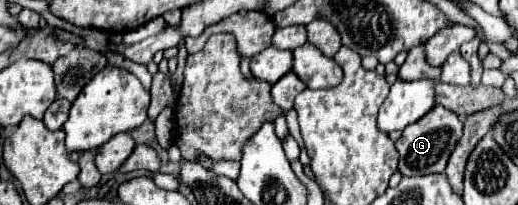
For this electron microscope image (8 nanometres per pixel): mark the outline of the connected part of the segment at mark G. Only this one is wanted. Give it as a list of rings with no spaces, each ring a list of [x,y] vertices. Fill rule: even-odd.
[[[433,106],[419,122],[407,126],[401,134],[401,138],[395,142],[401,160],[399,160],[399,172],[403,176],[421,176],[421,174],[431,174],[431,172],[445,172],[447,160],[451,156],[451,150],[463,136],[463,122],[461,118],[445,108],[445,106]]]

